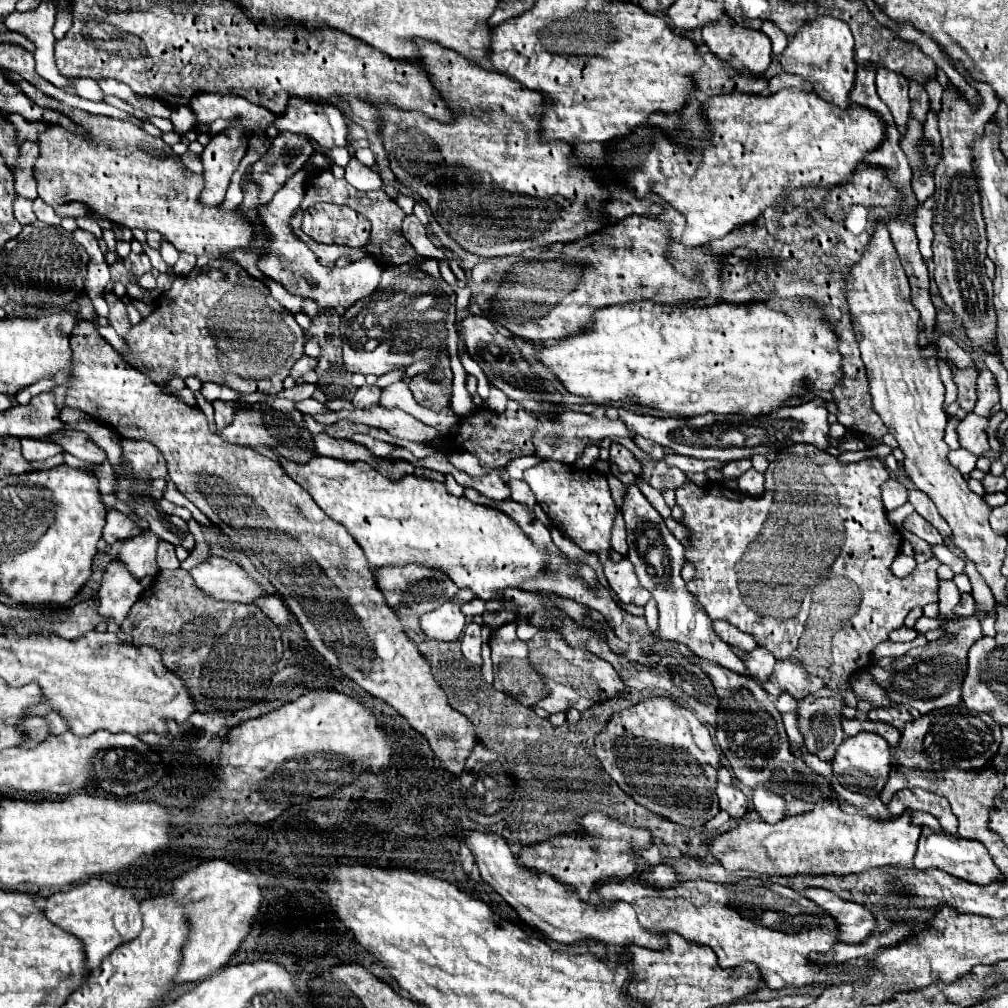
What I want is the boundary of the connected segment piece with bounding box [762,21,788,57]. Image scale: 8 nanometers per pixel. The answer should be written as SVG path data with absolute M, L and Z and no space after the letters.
M766 21L764 25L762 25L762 31L768 35L768 39L772 41L772 53L778 57L784 49L786 49L786 45L788 45L788 37L778 29L778 27L774 27L770 21Z

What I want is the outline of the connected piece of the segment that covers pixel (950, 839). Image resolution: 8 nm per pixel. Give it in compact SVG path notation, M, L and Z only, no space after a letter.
M928 827L922 829L920 835L920 843L918 843L918 863L916 869L924 871L924 869L944 869L946 873L960 877L964 881L976 881L978 885L988 885L988 881L996 881L996 879L1004 879L1004 875L996 869L996 865L992 865L992 859L988 857L988 851L984 849L984 845L976 843L976 841L964 841L956 835L948 835L948 833L936 833Z

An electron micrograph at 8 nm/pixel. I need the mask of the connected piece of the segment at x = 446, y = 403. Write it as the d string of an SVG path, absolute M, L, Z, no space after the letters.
M414 377L410 381L410 389L412 389L418 405L432 409L432 411L450 407L450 391L446 385L450 385L450 383L442 383L440 377L438 377L438 383L428 383L426 379L420 379L420 377Z

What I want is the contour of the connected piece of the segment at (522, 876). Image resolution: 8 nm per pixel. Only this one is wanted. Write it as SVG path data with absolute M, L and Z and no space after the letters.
M470 831L466 835L466 845L470 847L476 865L480 869L482 879L494 887L504 901L518 913L518 917L538 929L544 937L560 941L560 943L574 943L580 939L598 939L610 945L640 945L646 949L664 949L666 937L652 933L648 929L642 929L636 921L636 913L628 903L614 903L606 911L598 911L590 907L588 903L580 901L576 893L568 893L564 885L552 881L550 877L540 877L536 873L530 873L528 869L522 869L522 865L516 863L516 857L510 851L510 845L500 839L494 833L482 833L482 831Z

